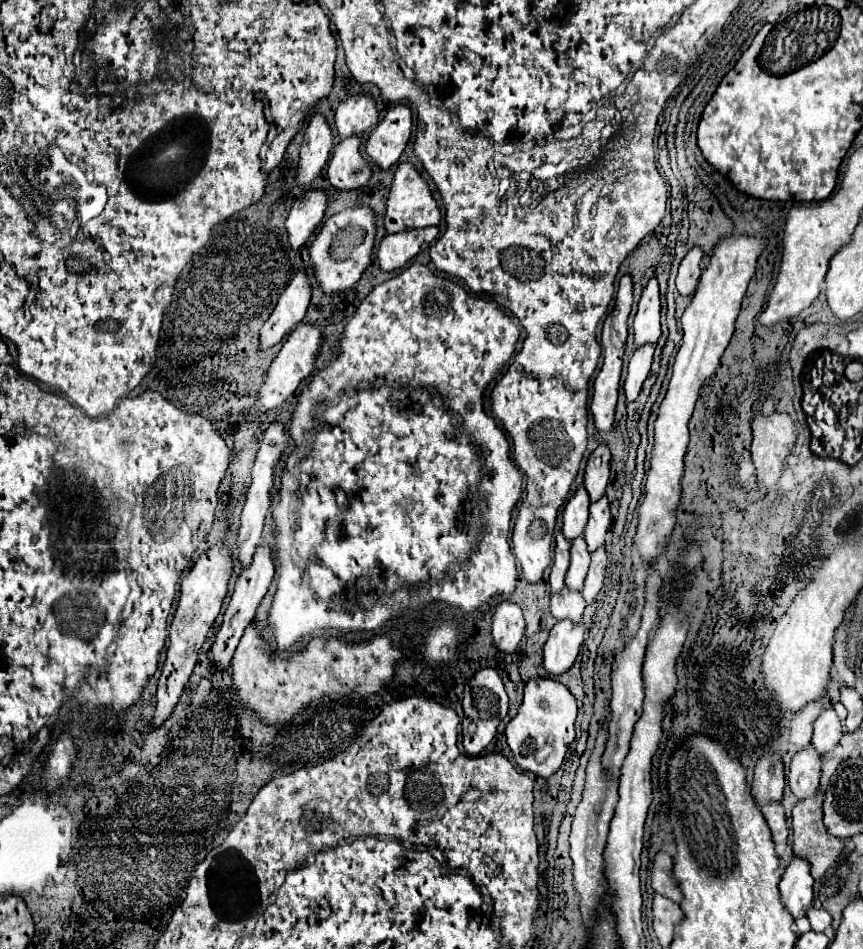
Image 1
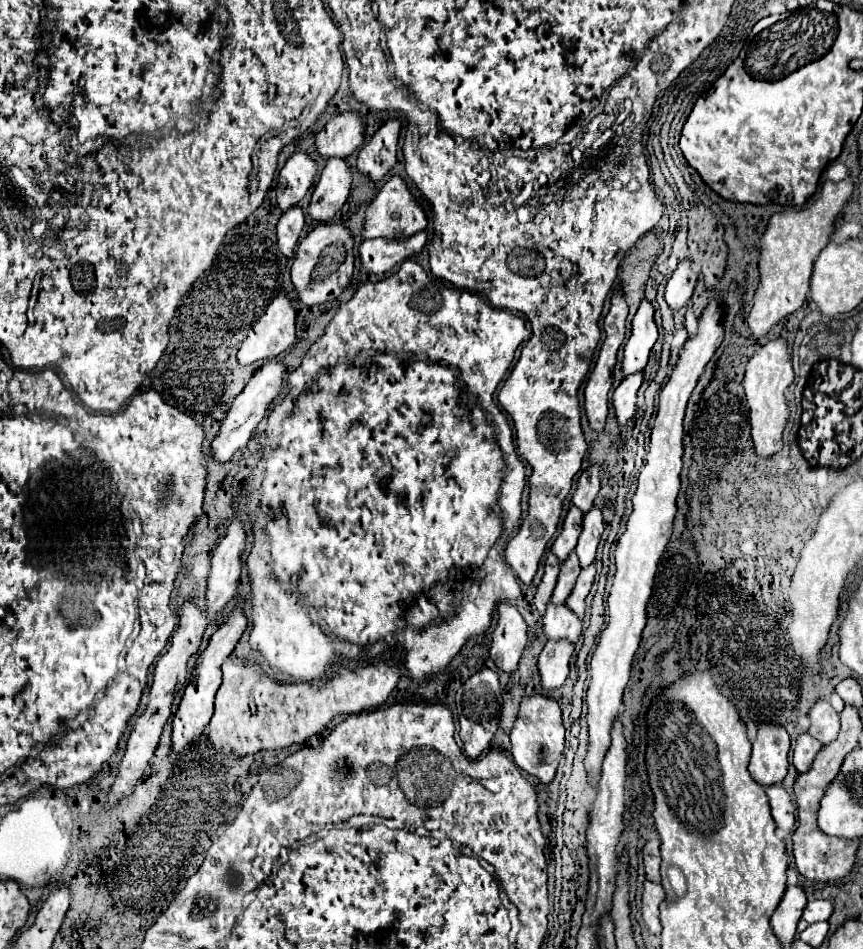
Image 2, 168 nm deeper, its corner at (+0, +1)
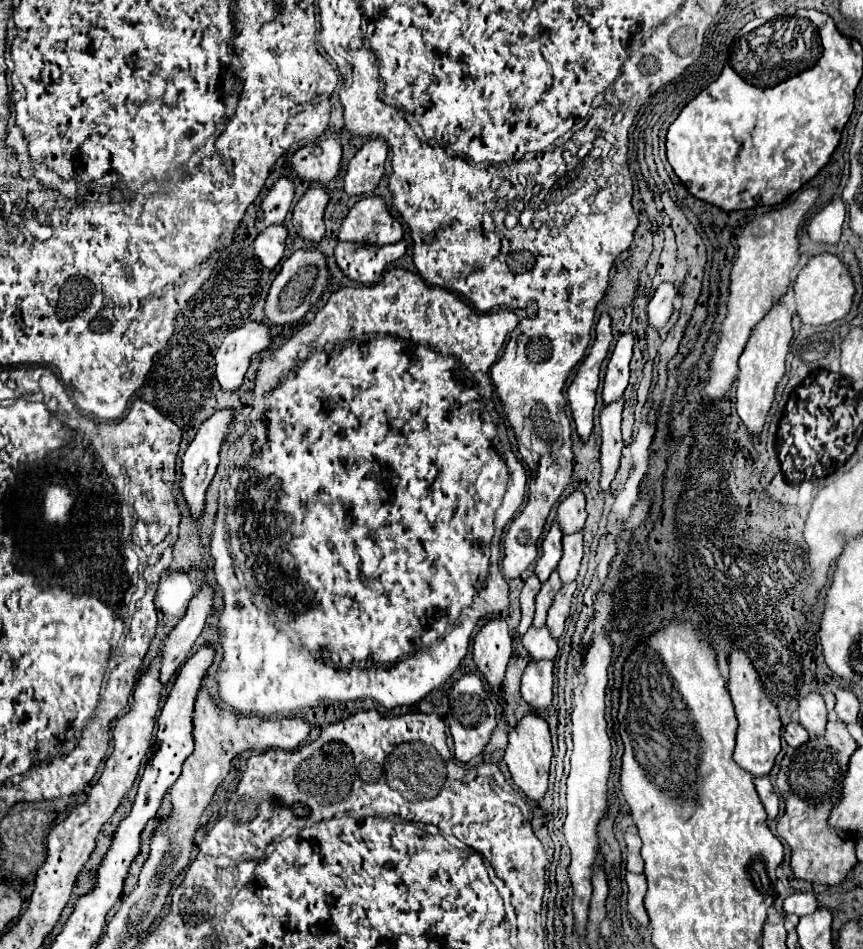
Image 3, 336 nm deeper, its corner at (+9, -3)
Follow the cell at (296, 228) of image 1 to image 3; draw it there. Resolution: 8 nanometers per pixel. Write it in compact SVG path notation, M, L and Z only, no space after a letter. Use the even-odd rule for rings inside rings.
M283 224L269 226L265 232L261 232L255 238L253 248L265 268L273 270L279 264L279 260L283 258L283 252L285 252L285 238L287 238L287 228Z

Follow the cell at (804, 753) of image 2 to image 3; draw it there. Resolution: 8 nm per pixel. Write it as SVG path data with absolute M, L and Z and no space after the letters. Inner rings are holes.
M789 722L785 726L785 742L791 746L791 748L799 748L801 744L805 744L809 740L805 728L799 724L799 722Z

